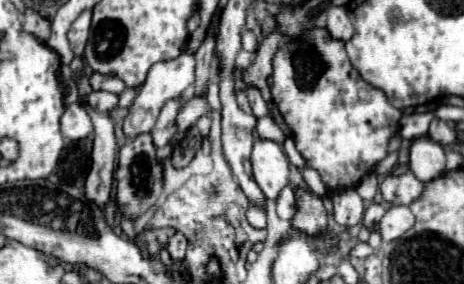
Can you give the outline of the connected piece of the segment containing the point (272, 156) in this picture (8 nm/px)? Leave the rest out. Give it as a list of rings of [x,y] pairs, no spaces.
[[[254,140],[252,150],[254,180],[268,200],[276,200],[284,186],[290,184],[290,162],[282,152],[282,146],[270,140]]]

